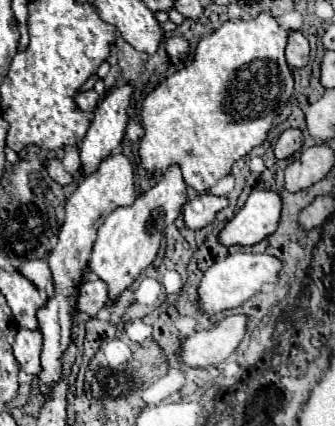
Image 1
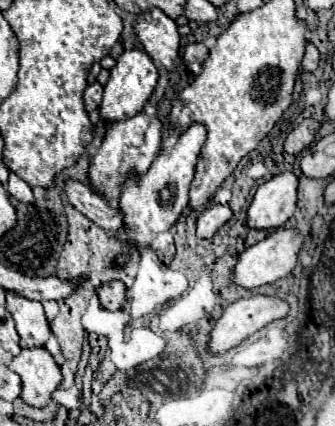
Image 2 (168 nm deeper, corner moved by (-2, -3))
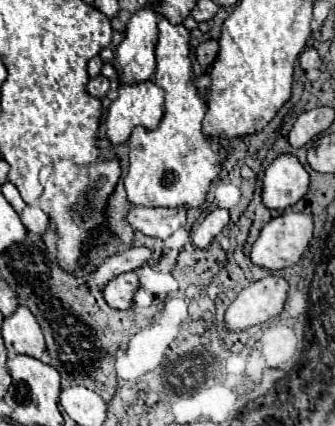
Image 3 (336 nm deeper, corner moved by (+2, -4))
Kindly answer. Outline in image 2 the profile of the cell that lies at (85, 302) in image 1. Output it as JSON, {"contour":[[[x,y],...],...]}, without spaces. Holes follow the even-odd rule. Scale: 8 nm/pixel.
{"contour":[[[110,281],[98,287],[100,305],[108,311],[118,311],[126,301],[126,287],[122,281]]]}

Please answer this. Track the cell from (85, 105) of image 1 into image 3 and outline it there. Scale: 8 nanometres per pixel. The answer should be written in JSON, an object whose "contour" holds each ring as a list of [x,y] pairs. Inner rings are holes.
{"contour":[[[100,74],[100,76],[96,76],[96,78],[92,78],[92,80],[88,82],[88,92],[90,92],[94,98],[104,98],[108,86],[110,86],[108,78]]]}

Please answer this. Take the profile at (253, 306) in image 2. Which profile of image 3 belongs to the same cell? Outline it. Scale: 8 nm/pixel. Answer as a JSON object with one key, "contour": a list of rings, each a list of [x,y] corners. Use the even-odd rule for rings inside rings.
{"contour":[[[278,274],[252,282],[228,306],[226,328],[238,332],[278,316],[286,302],[286,290],[288,282]]]}

